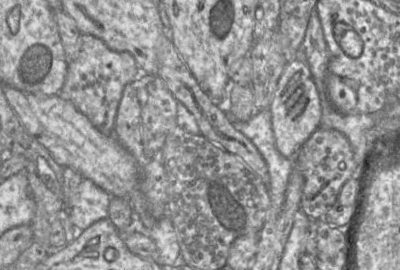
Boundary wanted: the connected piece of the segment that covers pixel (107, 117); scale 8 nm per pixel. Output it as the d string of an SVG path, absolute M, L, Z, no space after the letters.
M81 35L81 46L74 60L68 63L67 74L62 89L58 93L63 99L70 101L83 113L92 125L105 135L113 135L118 106L125 86L142 71L138 68L134 57L125 51L117 52L109 49L100 39L89 35Z

